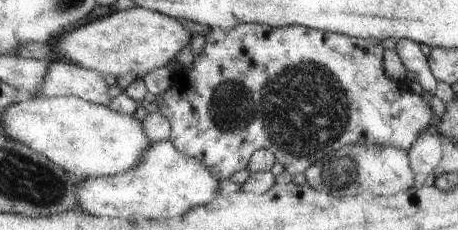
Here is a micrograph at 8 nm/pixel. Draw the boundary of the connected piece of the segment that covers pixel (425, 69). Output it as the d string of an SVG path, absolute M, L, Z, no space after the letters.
M400 39L397 40L395 51L400 56L400 60L402 60L407 70L417 75L417 81L423 90L422 96L426 102L430 102L428 93L435 94L439 82L434 78L428 66L428 59L426 59L426 56L420 49L420 43L410 39Z

